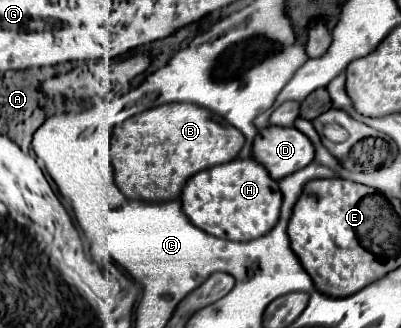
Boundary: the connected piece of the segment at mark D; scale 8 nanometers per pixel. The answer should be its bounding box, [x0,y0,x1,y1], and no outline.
[252,126,314,180]

